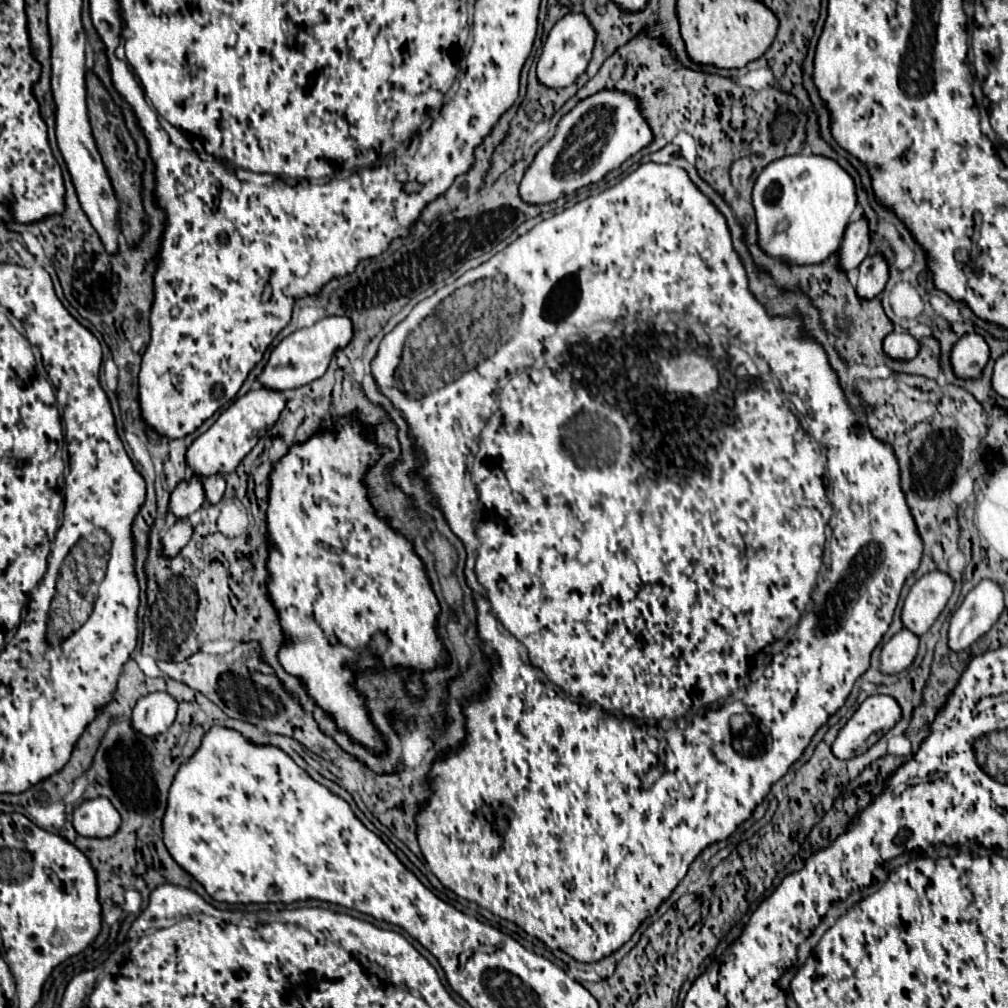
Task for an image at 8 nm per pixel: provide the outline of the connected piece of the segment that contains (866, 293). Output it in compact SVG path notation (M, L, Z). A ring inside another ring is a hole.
M868 255L860 263L860 275L856 281L856 295L860 299L874 299L884 291L888 281L888 265L880 255Z

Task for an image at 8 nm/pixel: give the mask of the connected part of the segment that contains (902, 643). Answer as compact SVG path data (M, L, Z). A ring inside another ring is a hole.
M910 631L896 633L880 651L880 669L886 675L896 675L904 671L916 657L918 651L918 637Z

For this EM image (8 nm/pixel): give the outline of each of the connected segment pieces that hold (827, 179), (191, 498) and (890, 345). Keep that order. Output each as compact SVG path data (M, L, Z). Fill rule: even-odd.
M820 155L780 157L766 165L752 189L752 205L760 227L760 249L784 265L818 265L840 247L846 223L856 209L856 191L850 175L832 159ZM788 215L792 227L784 235L768 235L772 219Z
M196 477L178 483L178 487L170 495L168 513L174 515L176 519L186 519L194 511L198 511L204 503L204 489L200 487L200 483L202 479L196 479Z
M890 333L886 339L884 339L884 345L882 345L884 353L890 357L890 359L898 359L898 361L910 361L916 357L918 353L918 341L910 335L904 335L904 333Z

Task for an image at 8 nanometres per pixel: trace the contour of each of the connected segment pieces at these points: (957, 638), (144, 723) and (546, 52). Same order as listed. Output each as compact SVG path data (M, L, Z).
M990 579L980 581L950 617L948 647L956 653L970 649L974 641L990 631L1002 611L1004 597L1000 585Z
M150 693L142 697L132 713L132 729L146 737L156 737L174 723L176 701L168 693Z
M568 13L564 15L548 33L548 39L542 47L542 55L536 67L536 75L538 81L550 89L560 89L560 87L568 87L572 85L578 75L582 75L590 63L592 57L592 43L596 39L596 33L592 31L592 25L588 23L588 19L584 19L584 15L576 15L576 13Z

